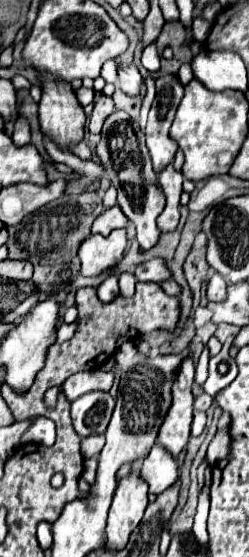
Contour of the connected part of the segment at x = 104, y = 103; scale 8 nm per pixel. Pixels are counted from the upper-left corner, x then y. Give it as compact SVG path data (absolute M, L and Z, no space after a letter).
M96 92L96 98L94 98L94 110L92 110L92 116L90 116L90 122L88 122L88 130L92 134L100 134L102 130L102 124L104 120L114 112L114 102L110 96L102 96L100 92Z

